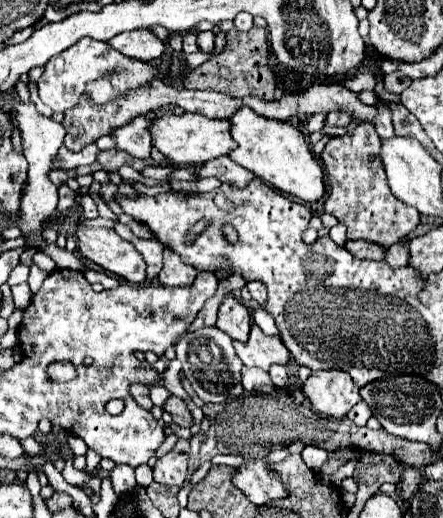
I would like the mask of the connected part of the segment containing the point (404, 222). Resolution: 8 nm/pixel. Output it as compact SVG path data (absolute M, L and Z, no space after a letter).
M358 124L352 132L326 142L324 152L320 154L330 186L324 210L346 224L348 240L370 240L382 248L390 248L392 244L402 242L420 224L420 214L392 194L382 160L378 158L380 146L380 138L372 124Z

